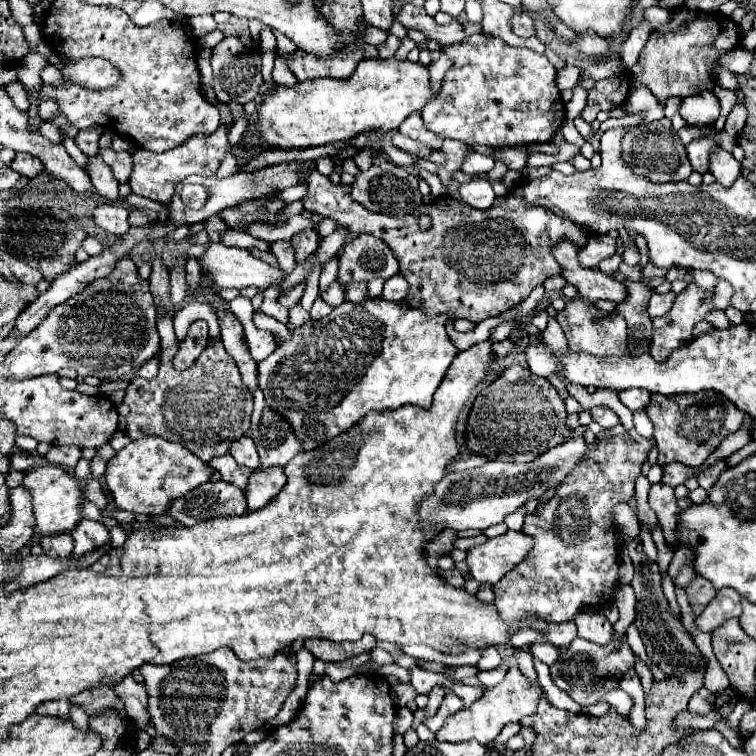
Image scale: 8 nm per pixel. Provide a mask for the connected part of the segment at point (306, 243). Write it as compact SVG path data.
M307 228L307 230L301 230L293 236L293 244L295 244L295 258L297 262L305 262L319 246L319 236L313 228Z

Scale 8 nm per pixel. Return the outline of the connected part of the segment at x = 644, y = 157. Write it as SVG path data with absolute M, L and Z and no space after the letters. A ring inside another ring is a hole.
M667 118L657 120L649 126L635 126L623 140L623 156L633 172L643 174L651 182L679 182L687 180L693 172L685 146L679 142L677 132L671 128L671 120Z

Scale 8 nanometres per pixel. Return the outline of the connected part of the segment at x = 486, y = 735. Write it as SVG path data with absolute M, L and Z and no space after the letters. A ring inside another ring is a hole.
M517 666L507 670L507 676L501 684L497 684L495 688L487 688L487 692L483 694L483 698L475 700L471 706L461 708L459 712L451 714L445 718L443 728L437 730L435 738L439 742L463 742L463 740L477 740L483 746L491 746L493 740L499 736L501 728L509 722L519 722L525 714L533 714L537 710L537 702L541 696L541 688L539 686L531 686L527 682L527 678L521 674L521 670Z

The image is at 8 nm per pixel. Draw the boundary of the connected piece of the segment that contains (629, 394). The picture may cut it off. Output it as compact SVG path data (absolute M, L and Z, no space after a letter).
M625 390L625 392L619 392L619 398L631 412L637 412L637 410L647 408L651 394L645 390Z

